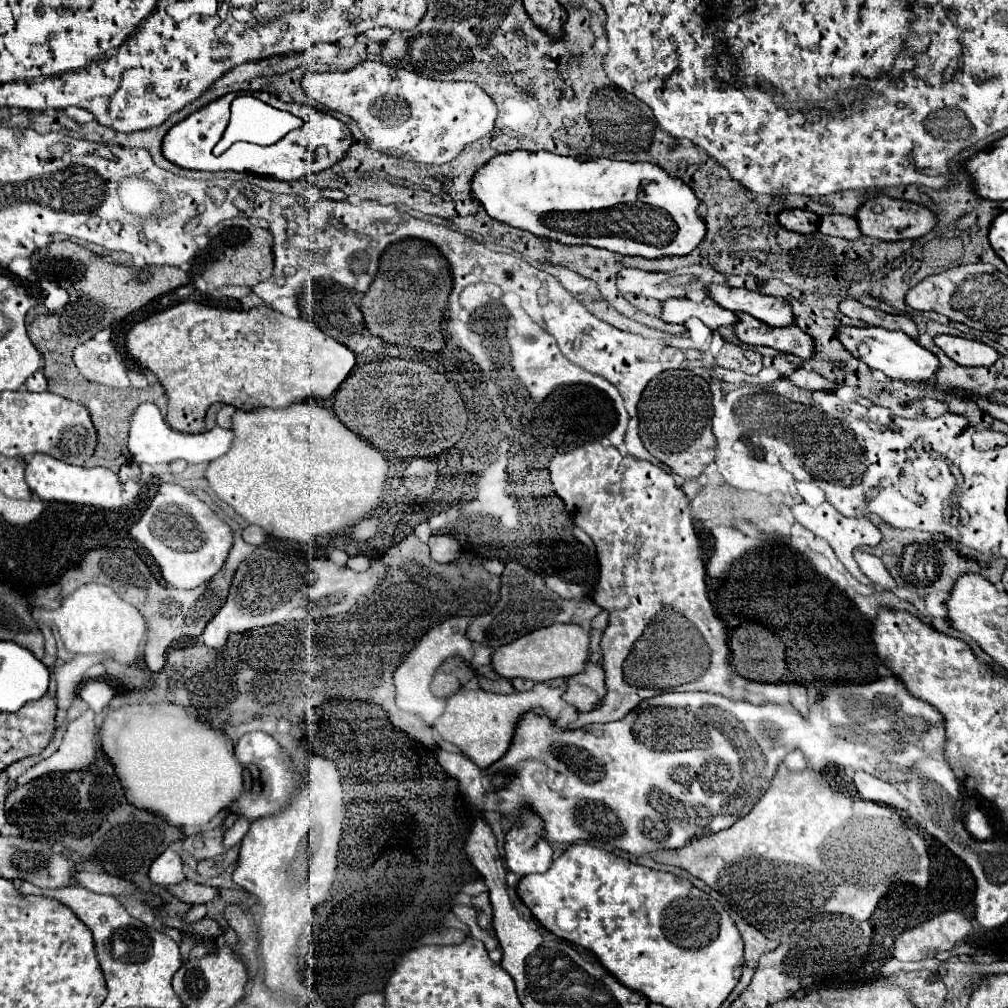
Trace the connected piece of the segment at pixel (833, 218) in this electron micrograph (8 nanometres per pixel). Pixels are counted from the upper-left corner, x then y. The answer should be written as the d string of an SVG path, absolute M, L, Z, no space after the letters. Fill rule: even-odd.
M821 215L819 219L821 219L819 231L823 235L835 235L835 237L845 237L845 239L861 237L861 231L857 229L855 217L849 217L849 215Z

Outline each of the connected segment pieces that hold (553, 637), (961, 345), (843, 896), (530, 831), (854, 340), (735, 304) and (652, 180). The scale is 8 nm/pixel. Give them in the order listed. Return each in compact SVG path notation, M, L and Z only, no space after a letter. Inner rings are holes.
M557 623L537 629L493 653L493 669L505 679L531 679L549 681L555 677L571 677L585 669L589 661L589 633L575 623Z
M937 335L933 343L963 367L989 367L999 359L999 353L981 341L969 341L953 335Z
M783 763L779 765L769 789L765 791L765 795L733 827L723 829L721 833L717 833L713 837L695 839L689 845L685 845L683 849L661 851L659 853L659 863L681 867L687 873L691 873L693 877L699 877L705 885L709 885L711 889L719 891L727 899L729 907L735 913L739 913L749 925L753 925L757 931L761 931L769 939L781 939L781 935L787 935L789 931L793 931L793 927L797 927L803 919L815 917L815 913L839 913L839 915L843 913L843 915L855 917L857 921L868 921L874 914L877 905L879 905L879 901L883 899L883 895L889 891L889 885L893 885L893 883L909 883L909 885L913 885L917 889L925 889L927 883L929 883L929 855L927 855L927 849L925 849L925 841L923 841L923 837L919 833L909 829L907 823L891 807L879 805L879 803L873 803L873 801L845 797L845 795L833 791L819 773L815 773L815 771L789 771Z
M521 809L505 835L505 863L519 877L545 873L553 861L553 849L545 839L543 821L535 811Z
M839 325L837 339L853 357L861 359L871 369L885 373L889 379L917 383L917 381L927 381L927 379L935 377L935 373L937 373L937 365L939 365L937 357L933 357L933 353L929 353L925 347L921 347L917 341L913 341L911 337L907 337L901 331L889 331L889 329L881 329L881 327Z
M709 285L707 295L721 307L737 313L745 311L753 315L755 319L773 325L773 327L785 327L793 323L793 315L787 301L761 295L747 289L731 289L727 285Z
M519 151L491 159L489 165L477 171L471 187L473 197L497 221L565 245L591 245L645 259L681 257L689 255L707 231L703 219L697 215L701 201L695 193L653 163ZM653 187L653 205L639 201L639 191Z

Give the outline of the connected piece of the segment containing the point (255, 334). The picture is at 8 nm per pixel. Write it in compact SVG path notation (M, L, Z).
M183 301L173 305L141 323L137 323L125 337L127 351L139 361L141 367L149 369L161 381L169 405L167 423L181 433L203 431L203 417L209 405L227 403L235 409L251 411L255 407L287 407L309 397L327 399L347 379L355 367L355 353L343 343L325 335L305 319L291 319L267 305L259 305L247 311L217 309L195 301Z

